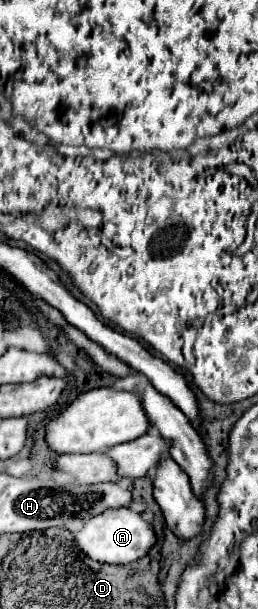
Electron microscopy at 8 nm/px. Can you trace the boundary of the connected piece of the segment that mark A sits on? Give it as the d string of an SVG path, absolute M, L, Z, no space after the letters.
M108 509L108 513L100 513L86 521L84 529L74 533L80 549L94 561L112 563L112 565L128 565L148 555L148 551L156 545L156 533L152 523L144 521L140 513L130 509Z

